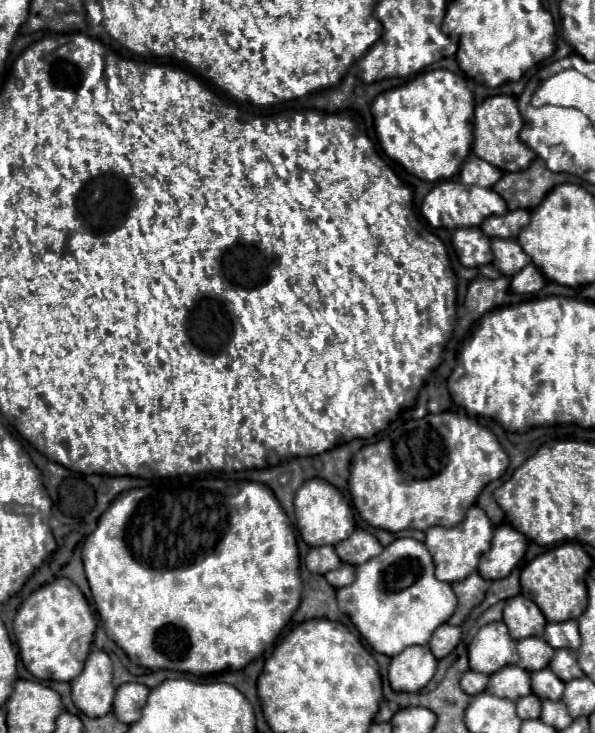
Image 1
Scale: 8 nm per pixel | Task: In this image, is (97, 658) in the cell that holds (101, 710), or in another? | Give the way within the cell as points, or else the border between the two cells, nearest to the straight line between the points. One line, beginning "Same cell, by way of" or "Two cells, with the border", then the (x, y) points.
Same cell, by way of (91, 700), (87, 686)

